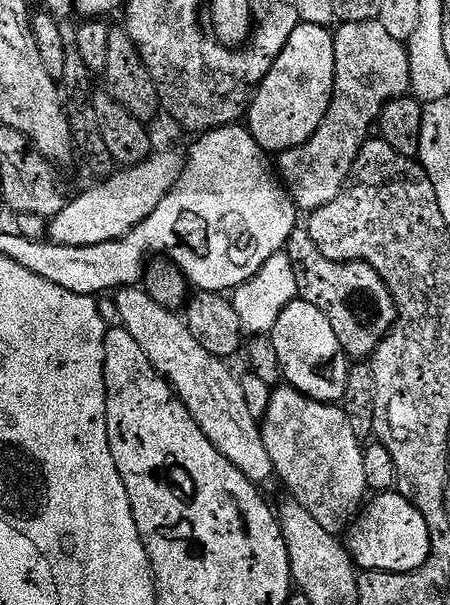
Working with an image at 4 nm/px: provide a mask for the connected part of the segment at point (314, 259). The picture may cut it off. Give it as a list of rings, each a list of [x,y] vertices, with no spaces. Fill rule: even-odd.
[[[305,229],[293,232],[293,238],[287,244],[287,254],[297,278],[298,296],[325,312],[325,316],[331,321],[331,329],[335,329],[335,337],[339,337],[350,360],[365,361],[376,354],[377,346],[384,343],[397,321],[397,303],[376,269],[369,263],[340,263],[323,257],[323,253],[319,253],[315,241],[309,239],[309,232]]]

